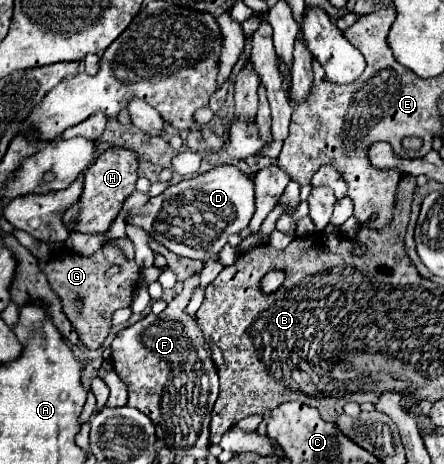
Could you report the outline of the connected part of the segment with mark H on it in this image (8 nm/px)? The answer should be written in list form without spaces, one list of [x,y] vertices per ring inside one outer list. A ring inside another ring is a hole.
[[[110,148],[102,152],[84,174],[84,192],[80,198],[76,226],[68,230],[104,234],[108,226],[114,222],[114,218],[118,216],[124,200],[136,190],[136,180],[138,180],[138,160],[134,152],[124,148]]]

